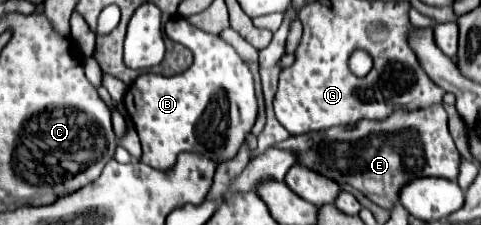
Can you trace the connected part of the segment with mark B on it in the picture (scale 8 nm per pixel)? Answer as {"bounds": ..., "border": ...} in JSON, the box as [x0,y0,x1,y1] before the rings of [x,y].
{"bounds":[123,17,257,171],"border":[[[173,17],[165,25],[165,35],[193,53],[193,65],[173,77],[139,75],[127,89],[123,103],[141,139],[141,161],[159,171],[169,171],[179,153],[199,153],[215,163],[231,161],[257,119],[255,81],[247,63],[233,47],[225,47],[219,35],[189,31],[185,17]]]}

